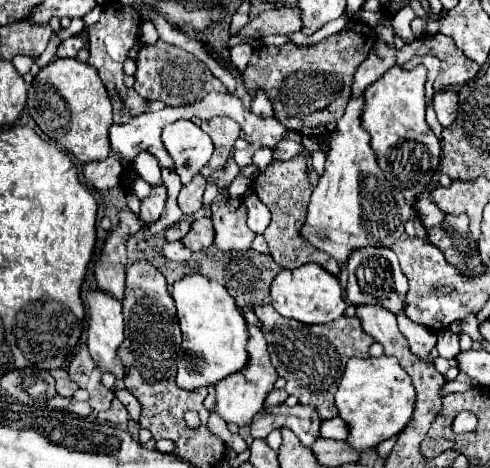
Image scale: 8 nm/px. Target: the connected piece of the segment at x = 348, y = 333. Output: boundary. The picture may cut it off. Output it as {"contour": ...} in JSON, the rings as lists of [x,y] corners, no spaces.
{"contour":[[[259,306],[255,308],[255,314],[263,322],[263,332],[269,344],[271,364],[275,366],[277,374],[287,380],[285,390],[291,396],[299,398],[299,404],[315,406],[317,414],[327,420],[335,418],[337,410],[333,404],[335,390],[339,386],[339,380],[343,376],[345,364],[349,358],[367,358],[369,346],[373,344],[373,338],[367,336],[367,332],[361,328],[361,322],[357,316],[341,316],[335,322],[309,326],[303,322],[295,322],[289,318],[283,318],[273,310],[273,306]]]}

